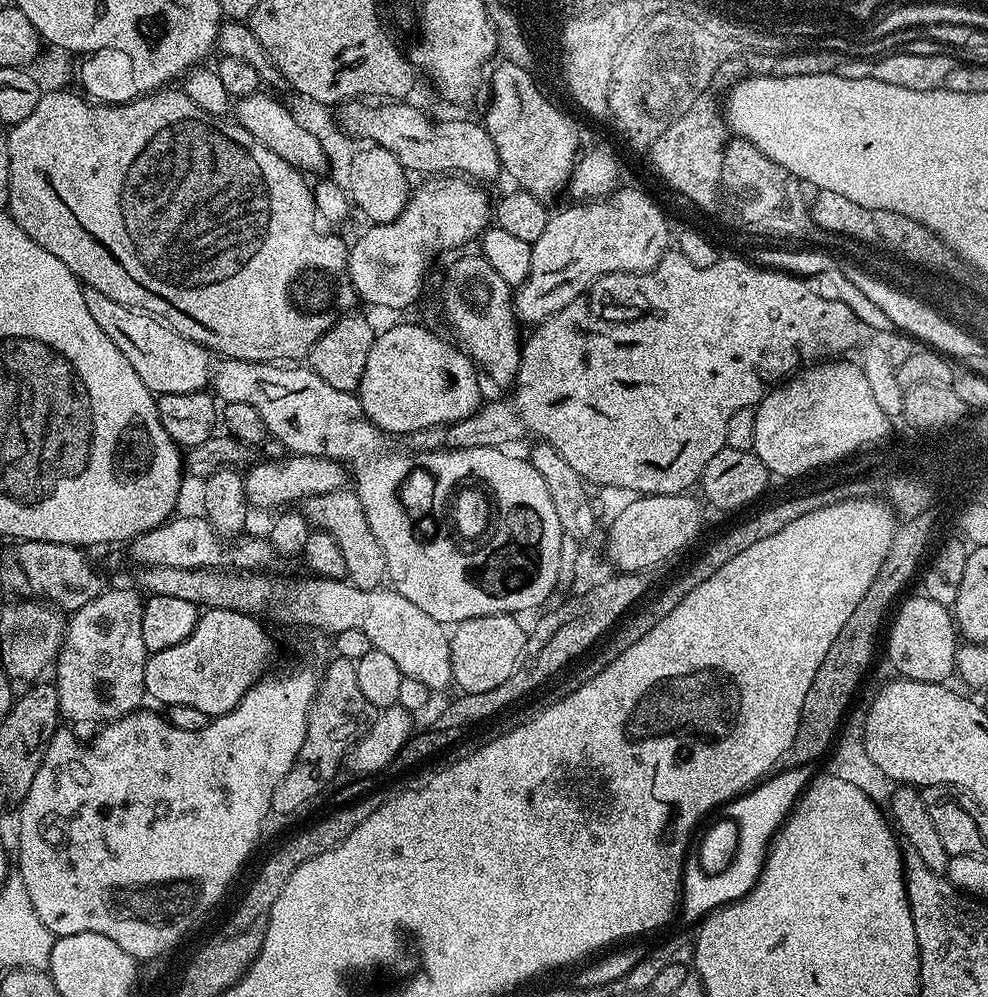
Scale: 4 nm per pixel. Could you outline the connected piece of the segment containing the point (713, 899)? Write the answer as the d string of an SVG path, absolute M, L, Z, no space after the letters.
M811 765L780 772L761 781L756 787L738 796L727 805L726 814L738 822L741 827L743 848L740 850L739 857L731 863L731 867L714 878L702 876L692 862L685 864L680 908L682 916L684 912L686 919L698 919L697 921L699 921L716 909L739 900L752 891L761 870L764 868L764 860L776 832L779 831L780 825L787 819L787 815L795 807L795 803L808 784L811 783L813 776L814 770Z

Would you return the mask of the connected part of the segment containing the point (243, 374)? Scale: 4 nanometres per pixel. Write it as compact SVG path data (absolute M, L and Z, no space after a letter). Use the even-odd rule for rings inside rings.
M225 359L223 363L224 365L222 365L221 368L219 365L219 367L217 367L214 372L214 388L216 384L216 392L217 392L217 393L215 392L215 395L219 397L221 401L246 402L246 406L254 406L254 410L258 410L258 414L262 414L262 422L267 426L269 433L271 433L273 437L277 436L277 438L280 439L281 442L284 443L286 447L288 447L287 451L289 453L295 454L297 456L325 456L327 460L334 460L336 461L337 464L341 466L347 466L350 469L350 472L351 472L350 467L352 467L352 472L354 475L356 475L356 485L354 485L354 491L356 493L356 497L358 497L358 499L362 502L362 506L364 507L364 513L366 514L366 522L370 522L370 530L374 534L374 538L378 538L378 542L380 543L380 545L382 546L382 550L384 551L384 557L386 558L386 566L388 567L386 576L387 579L390 581L391 587L395 589L395 591L402 593L406 598L410 598L410 602L414 602L414 606L422 606L422 611L424 611L425 614L430 614L430 618L434 618L440 624L445 626L455 626L457 624L461 624L463 620L477 620L478 617L480 616L507 616L509 614L521 614L520 612L528 612L531 610L531 608L536 608L539 606L539 604L546 603L548 600L548 595L550 595L551 592L555 593L557 591L556 579L558 578L558 574L559 574L560 554L563 550L563 540L565 538L566 533L561 525L560 519L558 518L558 514L556 513L556 503L554 503L552 500L552 492L546 486L546 482L542 478L542 474L538 474L538 470L532 465L531 459L524 457L523 460L523 458L520 456L511 456L511 454L508 453L511 451L505 450L504 448L454 448L451 450L441 450L436 452L413 451L411 454L409 454L410 456L407 456L406 453L399 452L399 450L396 448L391 448L391 446L388 445L389 437L385 435L385 433L381 432L380 429L377 428L376 425L373 424L372 421L368 419L367 416L365 416L364 408L360 404L359 395L347 392L346 390L334 390L334 386L329 386L328 383L322 382L322 378L318 378L318 374L312 371L311 368L307 366L289 366L287 363L284 362L273 362L270 364L255 364L253 360ZM465 494L475 495L475 499L473 502L470 503L470 506L471 509L476 512L481 511L482 500L490 500L490 502L494 502L494 506L496 506L496 513L494 513L493 516L490 517L490 520L498 520L498 522L500 522L500 528L498 528L498 530L493 530L491 526L488 526L486 530L486 534L488 538L484 538L484 535L486 534L482 534L482 546L480 546L480 548L485 548L486 546L486 550L488 550L486 554L488 554L488 556L492 556L492 558L490 558L490 560L486 560L486 562L468 562L467 564L464 564L464 576L456 576L456 568L454 568L454 560L450 560L450 558L448 558L448 560L446 560L446 558L442 560L442 536L440 536L440 534L442 534L442 528L440 528L440 526L436 526L436 522L434 522L434 520L436 520L436 516L438 516L438 514L436 514L436 512L432 512L432 508L434 508L434 500L444 500L445 498L454 498L455 500L460 500ZM508 528L516 528L516 548L512 548L512 536L508 536Z

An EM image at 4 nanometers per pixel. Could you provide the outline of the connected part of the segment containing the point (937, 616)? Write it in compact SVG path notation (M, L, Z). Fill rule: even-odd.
M923 594L912 596L896 612L888 632L888 660L906 680L927 684L944 684L947 676L957 671L958 628L947 607Z

